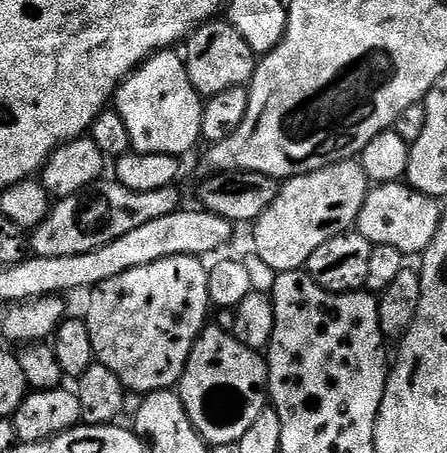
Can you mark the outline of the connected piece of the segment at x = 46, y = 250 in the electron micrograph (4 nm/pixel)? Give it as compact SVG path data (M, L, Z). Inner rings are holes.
M115 180L105 181L98 181L73 198L60 199L50 209L43 224L32 230L30 238L33 239L28 239L28 249L39 258L79 256L83 252L103 248L103 244L111 244L111 240L119 240L119 236L127 236L127 232L135 232L135 228L151 220L159 220L159 216L182 209L183 202L176 185L159 188L155 192L131 192L131 188L123 188Z

